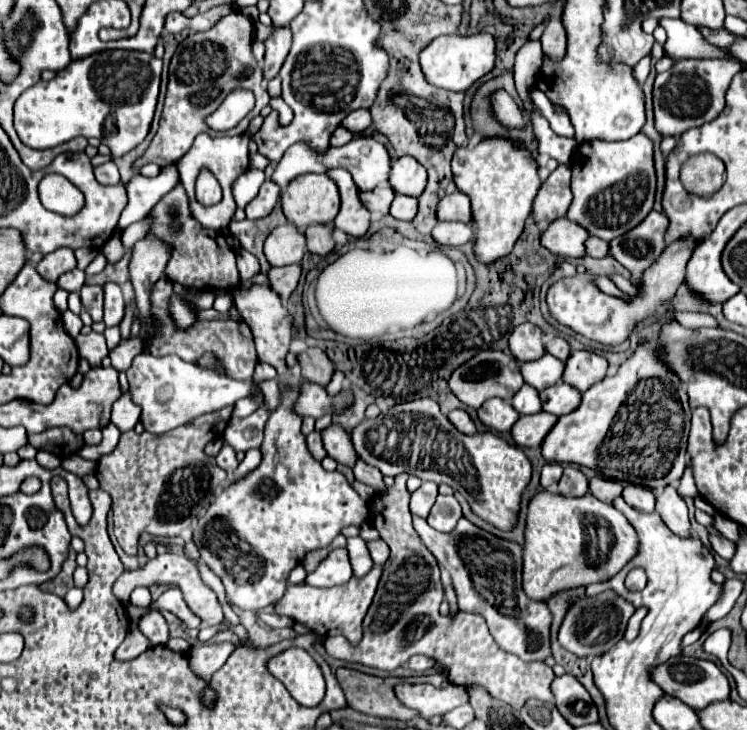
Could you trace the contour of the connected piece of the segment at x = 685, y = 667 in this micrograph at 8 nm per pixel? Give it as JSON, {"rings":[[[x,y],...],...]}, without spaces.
{"rings":[[[685,655],[671,657],[665,663],[653,667],[649,671],[649,679],[655,685],[659,685],[665,695],[673,695],[673,697],[681,699],[685,705],[693,707],[693,709],[703,709],[711,701],[721,701],[721,699],[729,697],[727,677],[719,671],[719,667],[715,663],[703,661],[703,659],[693,659],[693,657],[685,657]]]}

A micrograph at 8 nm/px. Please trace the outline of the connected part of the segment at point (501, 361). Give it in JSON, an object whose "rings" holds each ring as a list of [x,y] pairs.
{"rings":[[[481,351],[475,357],[471,357],[469,361],[465,361],[463,365],[459,365],[449,379],[449,389],[451,393],[467,407],[481,407],[483,401],[491,399],[491,397],[499,397],[503,401],[509,401],[519,389],[523,387],[523,379],[519,373],[519,365],[517,361],[503,351]]]}

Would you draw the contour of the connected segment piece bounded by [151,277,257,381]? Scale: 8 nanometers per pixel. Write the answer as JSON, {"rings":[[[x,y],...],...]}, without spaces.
{"rings":[[[161,277],[153,285],[153,291],[151,291],[151,313],[161,321],[157,341],[151,341],[151,353],[155,357],[163,357],[163,355],[173,353],[181,359],[197,361],[197,357],[203,355],[205,351],[213,351],[215,355],[219,355],[219,361],[223,363],[229,377],[243,379],[243,381],[249,381],[253,377],[253,369],[255,369],[255,363],[257,363],[257,353],[255,353],[255,347],[253,347],[253,339],[243,337],[241,323],[233,321],[233,325],[227,325],[223,321],[197,321],[189,329],[179,329],[175,325],[171,313],[169,313],[169,299],[171,299],[171,281]]]}

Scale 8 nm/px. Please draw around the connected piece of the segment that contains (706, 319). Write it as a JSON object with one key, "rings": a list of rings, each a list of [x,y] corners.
{"rings":[[[671,310],[671,313],[685,327],[693,327],[693,329],[697,329],[697,327],[719,327],[717,319],[709,313],[689,313],[689,311],[679,312],[674,310]]]}

